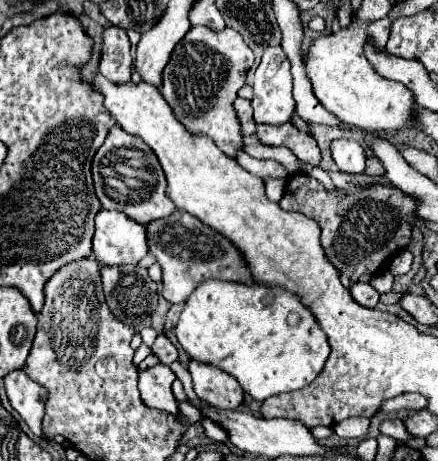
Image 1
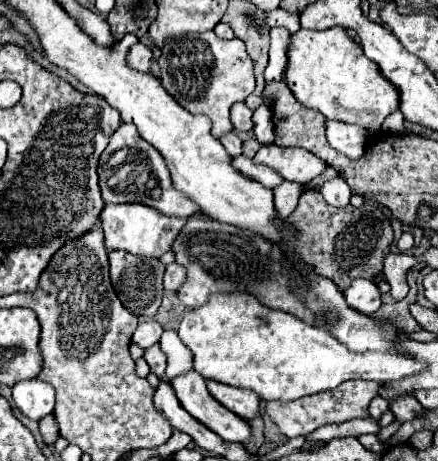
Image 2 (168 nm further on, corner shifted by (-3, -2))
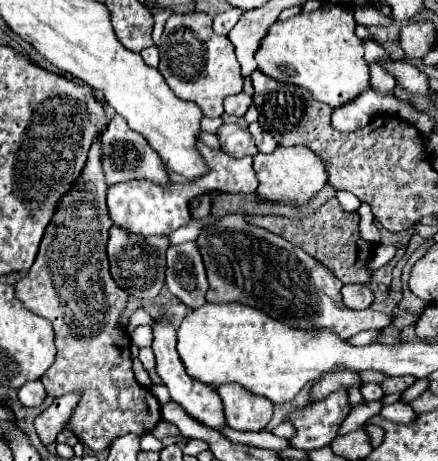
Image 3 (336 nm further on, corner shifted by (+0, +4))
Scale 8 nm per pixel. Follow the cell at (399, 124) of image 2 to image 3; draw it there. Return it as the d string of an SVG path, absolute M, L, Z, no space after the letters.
M370 63L370 77L371 85L375 88L378 88L380 92L391 92L395 87L394 77L386 72L381 66L377 63Z

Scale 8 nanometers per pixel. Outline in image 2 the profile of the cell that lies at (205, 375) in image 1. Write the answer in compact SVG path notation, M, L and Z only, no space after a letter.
M207 380L207 390L217 402L221 402L225 408L241 418L253 418L259 412L259 396L251 390L233 388L215 380Z

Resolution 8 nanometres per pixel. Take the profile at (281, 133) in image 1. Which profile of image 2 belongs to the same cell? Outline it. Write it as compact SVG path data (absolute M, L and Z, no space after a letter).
M261 146L253 158L255 164L265 164L277 170L285 180L293 180L299 184L311 182L315 176L323 174L325 162L315 154L303 148L287 148L287 146Z

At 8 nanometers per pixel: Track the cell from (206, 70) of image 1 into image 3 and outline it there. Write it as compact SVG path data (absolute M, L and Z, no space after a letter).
M194 12L190 16L172 16L160 38L160 66L158 70L166 78L168 86L184 100L196 102L204 116L222 116L222 100L230 94L242 92L240 64L234 54L234 46L228 36L220 36L212 30L212 18L208 14Z

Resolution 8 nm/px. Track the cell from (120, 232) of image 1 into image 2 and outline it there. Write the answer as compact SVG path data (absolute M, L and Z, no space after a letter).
M105 204L101 212L101 226L105 232L105 248L111 250L125 250L135 256L143 258L159 258L171 248L171 242L175 240L175 234L183 228L185 218L167 218L159 214L157 210L151 210L147 206L139 204L119 204L111 206Z

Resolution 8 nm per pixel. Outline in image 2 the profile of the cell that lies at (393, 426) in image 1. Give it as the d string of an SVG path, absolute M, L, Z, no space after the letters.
M377 396L377 398L371 402L371 406L369 406L369 414L371 414L373 420L379 420L387 410L389 410L389 402L387 402L385 398L381 398L381 396Z

